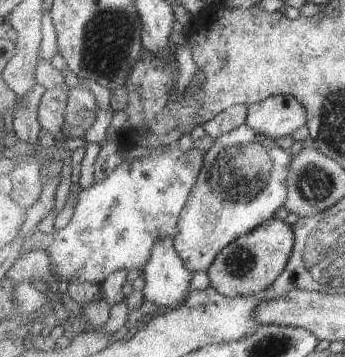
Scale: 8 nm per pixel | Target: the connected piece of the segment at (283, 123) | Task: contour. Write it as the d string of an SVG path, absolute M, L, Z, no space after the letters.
M278 95L249 107L246 125L277 140L289 137L308 122L308 110L297 98Z

